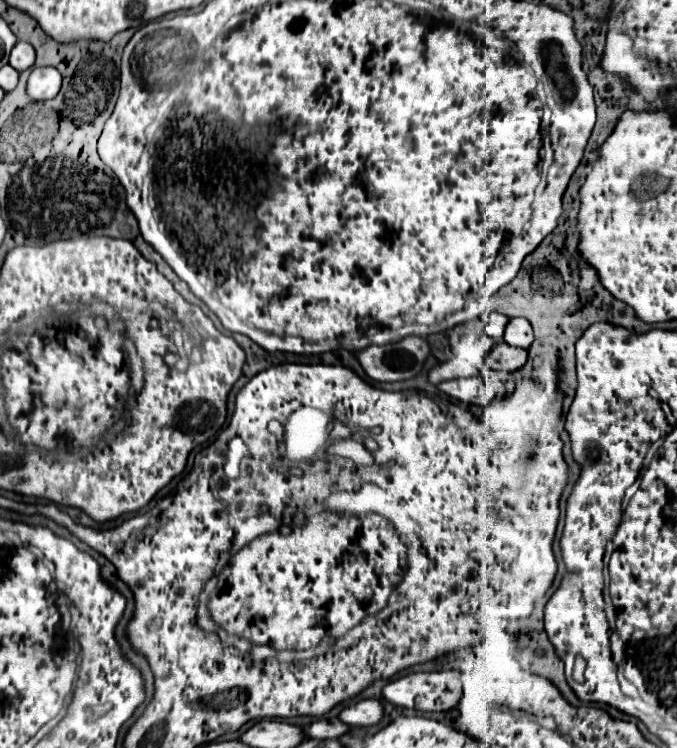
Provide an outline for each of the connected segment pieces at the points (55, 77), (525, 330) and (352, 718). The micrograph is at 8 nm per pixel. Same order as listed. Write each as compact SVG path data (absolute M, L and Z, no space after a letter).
M36 67L28 79L28 95L36 101L52 99L58 95L62 85L62 75L54 67Z
M516 317L516 319L510 319L508 327L506 327L506 333L504 333L504 341L512 347L522 347L522 349L528 349L534 341L534 333L532 333L532 327L526 319L522 317Z
M378 699L356 701L350 707L342 709L342 713L340 713L340 721L344 721L350 727L378 725L382 719L384 719L384 707Z

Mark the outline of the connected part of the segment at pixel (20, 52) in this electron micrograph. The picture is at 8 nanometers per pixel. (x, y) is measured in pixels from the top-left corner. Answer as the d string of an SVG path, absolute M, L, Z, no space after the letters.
M18 41L16 47L10 53L10 65L16 71L26 71L26 69L34 67L34 49L32 49L32 45L28 45L24 41Z

